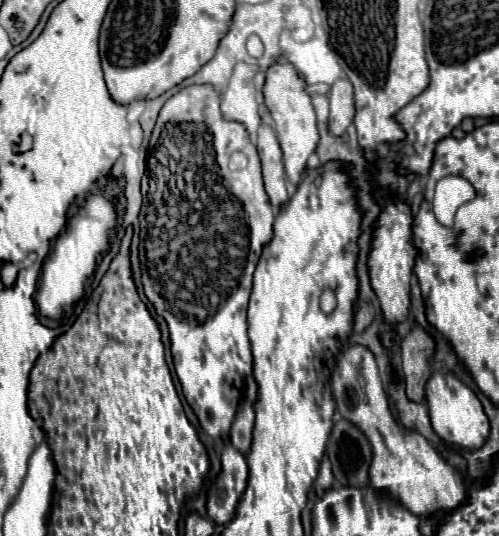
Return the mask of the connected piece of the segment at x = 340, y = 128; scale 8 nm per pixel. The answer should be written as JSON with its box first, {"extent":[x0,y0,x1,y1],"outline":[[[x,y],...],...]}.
{"extent":[330,79,354,135],"outline":[[[338,79],[330,89],[330,131],[334,135],[346,133],[346,127],[354,119],[354,89],[348,79]]]}

